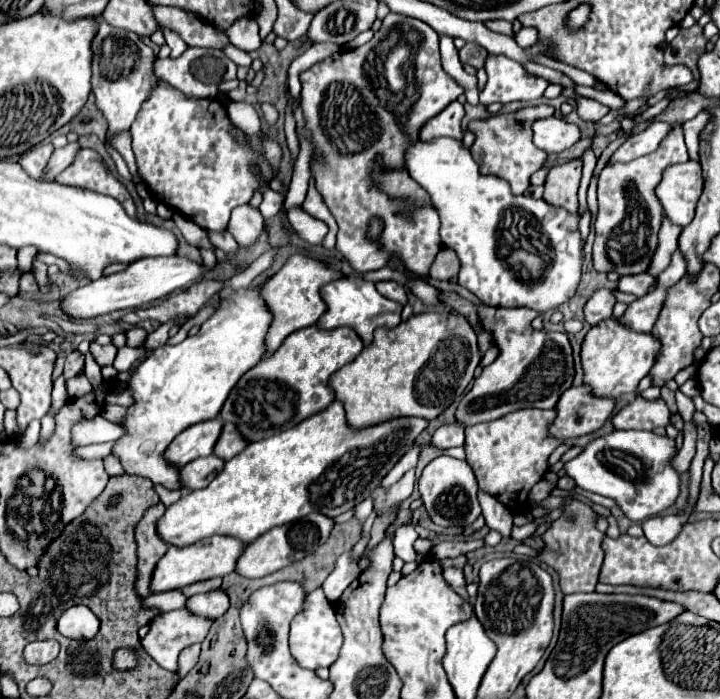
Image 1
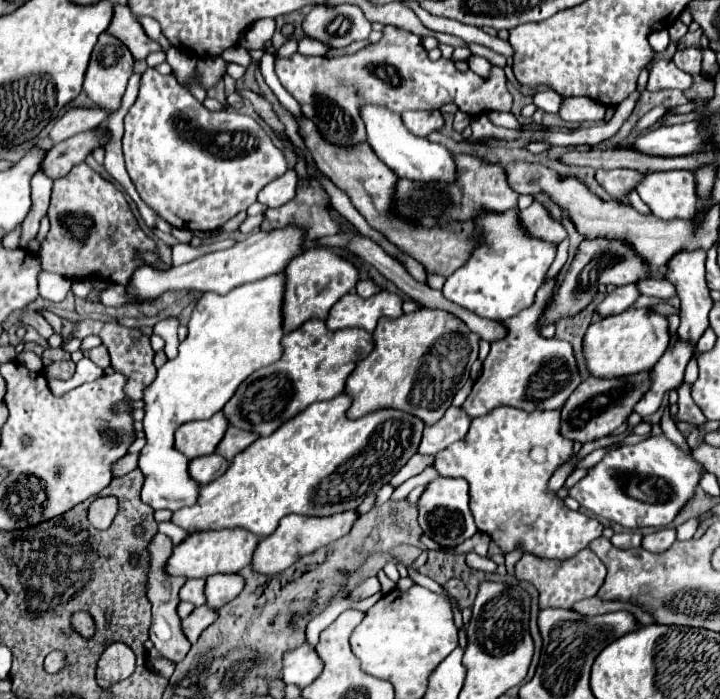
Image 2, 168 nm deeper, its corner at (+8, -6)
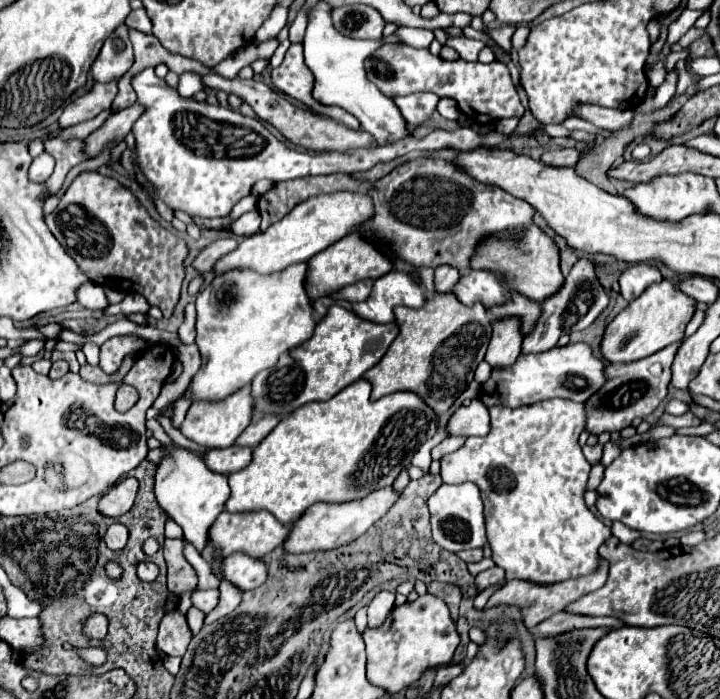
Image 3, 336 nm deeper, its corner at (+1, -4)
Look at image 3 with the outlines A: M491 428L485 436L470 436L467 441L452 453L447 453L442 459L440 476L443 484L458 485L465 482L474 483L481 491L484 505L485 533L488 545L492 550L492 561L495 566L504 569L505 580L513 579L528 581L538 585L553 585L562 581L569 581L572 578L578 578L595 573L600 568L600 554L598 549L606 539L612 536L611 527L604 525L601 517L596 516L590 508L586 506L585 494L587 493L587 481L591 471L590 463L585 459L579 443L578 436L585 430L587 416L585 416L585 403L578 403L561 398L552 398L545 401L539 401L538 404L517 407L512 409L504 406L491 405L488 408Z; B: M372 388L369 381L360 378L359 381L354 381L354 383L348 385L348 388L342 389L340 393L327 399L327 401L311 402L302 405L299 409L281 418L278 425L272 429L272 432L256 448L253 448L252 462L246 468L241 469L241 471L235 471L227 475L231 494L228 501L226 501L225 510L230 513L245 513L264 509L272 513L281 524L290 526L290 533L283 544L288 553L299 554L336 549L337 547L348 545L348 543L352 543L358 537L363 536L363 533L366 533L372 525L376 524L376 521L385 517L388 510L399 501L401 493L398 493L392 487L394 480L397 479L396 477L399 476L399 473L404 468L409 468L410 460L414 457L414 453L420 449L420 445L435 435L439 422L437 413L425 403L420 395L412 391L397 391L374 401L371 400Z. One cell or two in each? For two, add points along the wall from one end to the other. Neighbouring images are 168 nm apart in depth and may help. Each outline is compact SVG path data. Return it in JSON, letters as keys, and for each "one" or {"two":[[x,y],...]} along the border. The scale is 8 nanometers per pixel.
{"A":"one","B":{"two":[[391,486],[373,491],[361,499],[346,500],[342,503],[318,501],[290,526]]}}

